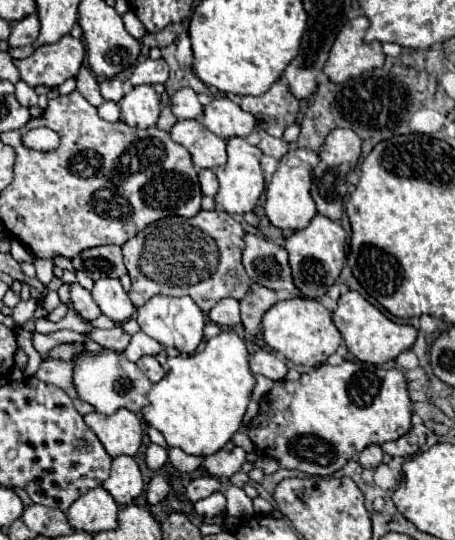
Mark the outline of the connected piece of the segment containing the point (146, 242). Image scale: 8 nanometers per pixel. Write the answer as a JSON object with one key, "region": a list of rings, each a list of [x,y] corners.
{"region":[[[217,208],[213,212],[203,210],[197,216],[185,218],[185,220],[181,216],[169,216],[169,218],[161,218],[157,222],[149,224],[145,230],[141,230],[137,236],[133,236],[131,240],[127,240],[123,244],[123,262],[125,262],[131,282],[133,282],[131,292],[129,292],[131,302],[135,304],[135,308],[141,308],[149,298],[153,298],[157,294],[191,296],[193,302],[203,312],[207,312],[223,298],[241,300],[249,292],[249,282],[251,282],[241,264],[241,254],[245,248],[243,236],[245,236],[243,226],[221,208]]]}

